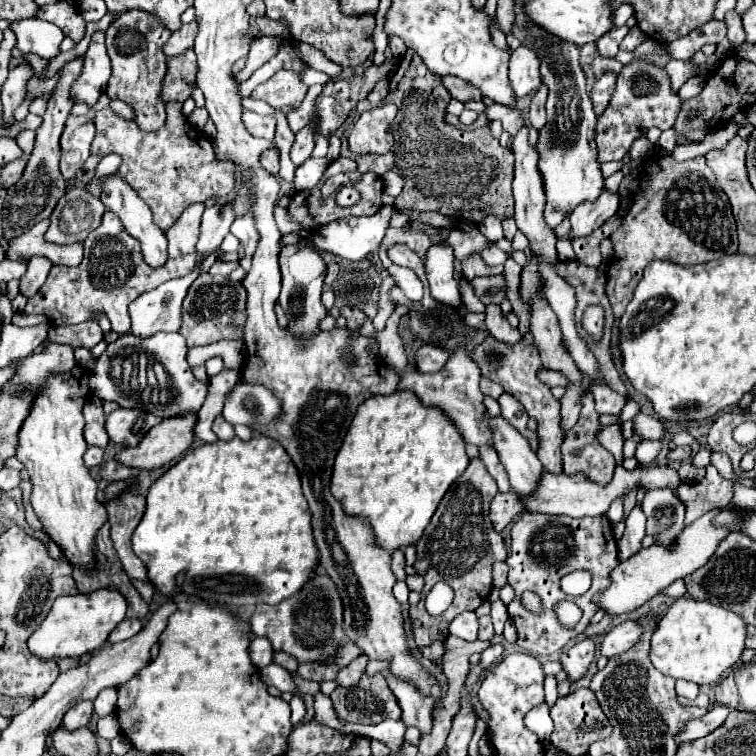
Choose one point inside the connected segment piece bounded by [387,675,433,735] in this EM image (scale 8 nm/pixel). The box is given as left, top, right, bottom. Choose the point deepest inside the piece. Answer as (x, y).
(416, 710)

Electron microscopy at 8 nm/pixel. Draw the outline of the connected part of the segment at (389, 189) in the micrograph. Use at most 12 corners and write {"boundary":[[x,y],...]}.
{"boundary":[[389,171],[382,176],[384,192],[397,197],[404,186],[401,176]]}

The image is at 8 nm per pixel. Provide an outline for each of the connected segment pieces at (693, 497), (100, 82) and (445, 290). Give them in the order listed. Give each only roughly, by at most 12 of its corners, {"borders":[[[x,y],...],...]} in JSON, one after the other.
{"borders":[[[709,465],[699,483],[682,482],[685,525],[727,507],[733,483]],[[95,31],[71,97],[93,107],[111,63],[105,31]],[[439,243],[425,255],[431,295],[461,307],[453,277],[453,247]]]}

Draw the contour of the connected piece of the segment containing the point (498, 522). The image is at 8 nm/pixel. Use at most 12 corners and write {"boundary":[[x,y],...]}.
{"boundary":[[513,491],[491,501],[491,523],[501,533],[525,511]]}

